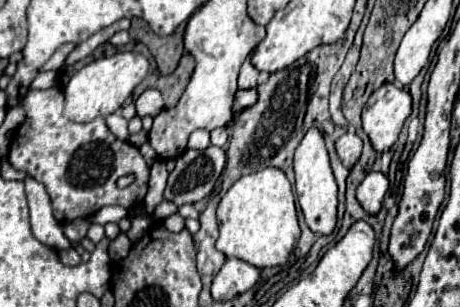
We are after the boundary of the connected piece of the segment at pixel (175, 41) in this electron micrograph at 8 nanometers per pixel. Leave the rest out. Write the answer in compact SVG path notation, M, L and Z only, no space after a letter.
M135 17L129 31L131 31L133 39L139 39L149 47L151 55L157 61L157 67L159 67L161 75L169 75L169 73L175 71L175 67L177 67L177 63L183 55L183 27L179 27L169 37L159 37L147 27L145 21Z

